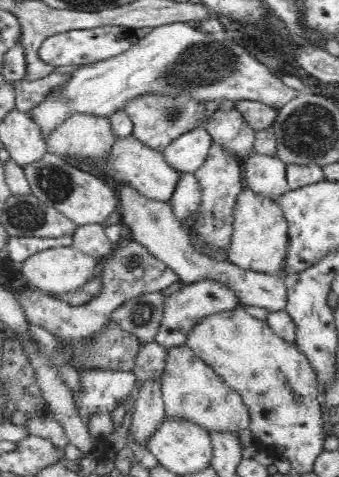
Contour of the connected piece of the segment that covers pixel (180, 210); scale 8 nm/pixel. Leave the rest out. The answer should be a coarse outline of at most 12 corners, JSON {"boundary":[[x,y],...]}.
{"boundary":[[179,172],[168,203],[183,225],[198,214],[202,192],[194,173]]}

